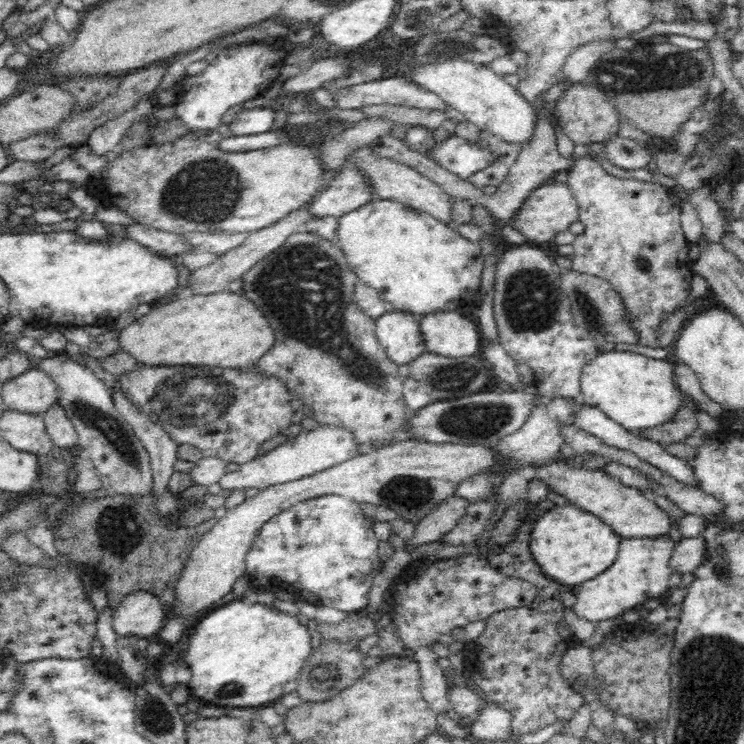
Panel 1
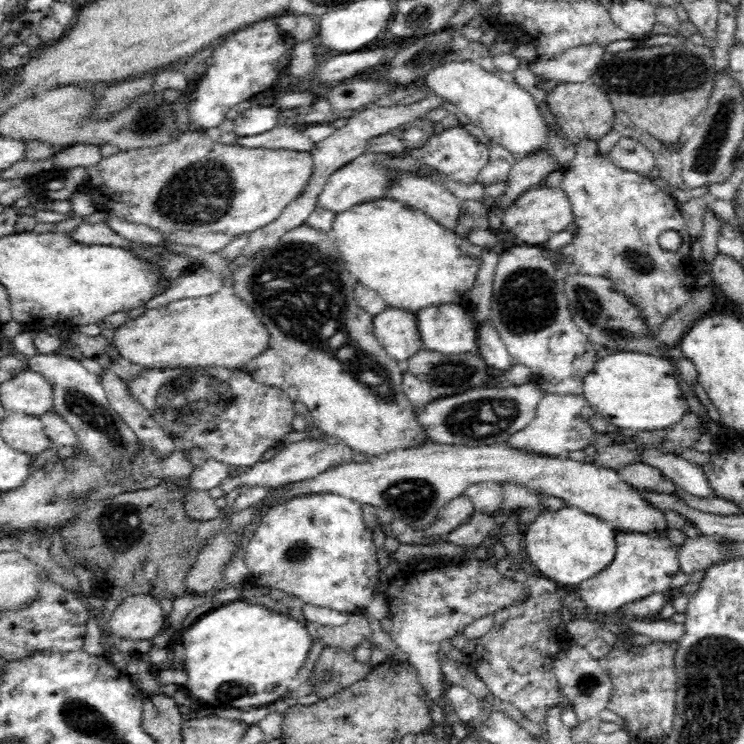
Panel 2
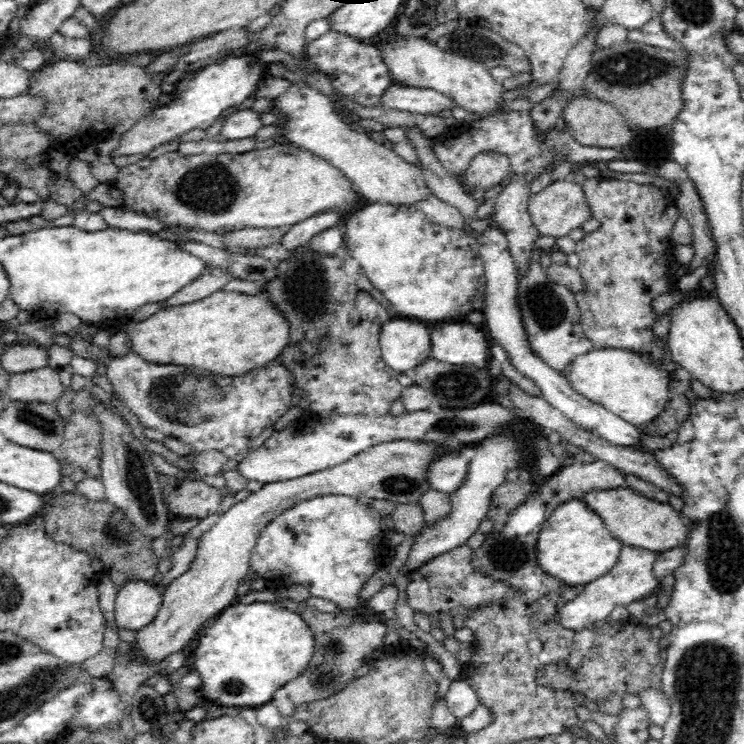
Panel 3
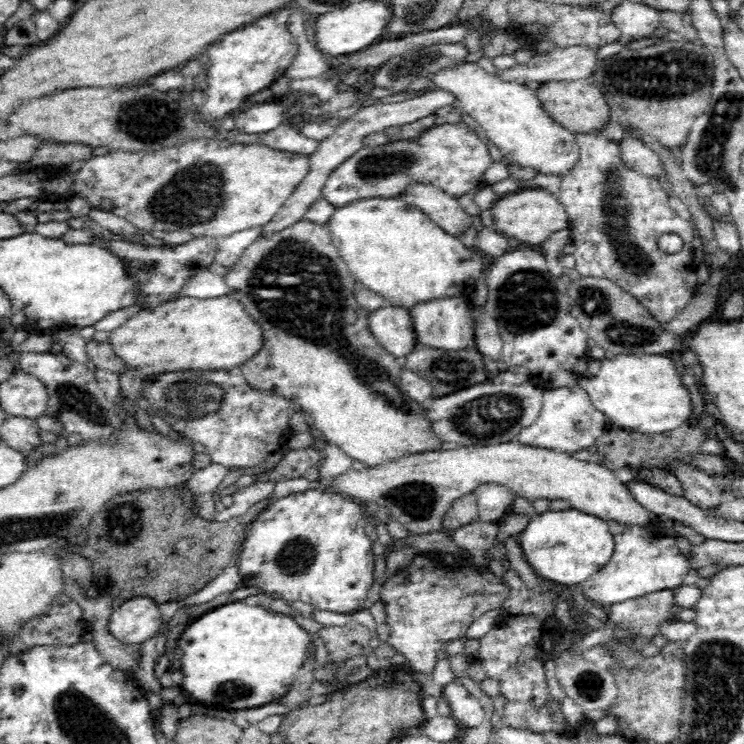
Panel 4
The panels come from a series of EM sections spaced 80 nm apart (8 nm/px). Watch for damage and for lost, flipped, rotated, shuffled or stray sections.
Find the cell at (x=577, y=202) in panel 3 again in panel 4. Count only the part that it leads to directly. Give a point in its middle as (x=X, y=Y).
(x=530, y=216)

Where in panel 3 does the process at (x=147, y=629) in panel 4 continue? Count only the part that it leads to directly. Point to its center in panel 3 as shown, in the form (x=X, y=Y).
(x=139, y=603)

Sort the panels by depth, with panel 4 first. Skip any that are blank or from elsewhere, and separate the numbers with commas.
4, 2, 1, 3

